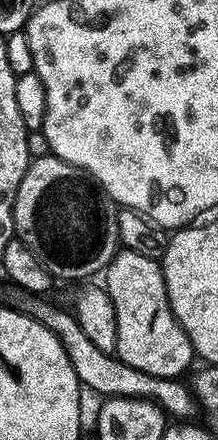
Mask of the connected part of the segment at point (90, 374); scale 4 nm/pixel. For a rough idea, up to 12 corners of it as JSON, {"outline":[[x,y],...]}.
{"outline":[[42,297],[22,309],[63,345],[80,383],[108,398],[150,398],[175,420],[197,399],[179,378],[158,378],[106,354],[70,309]]}

